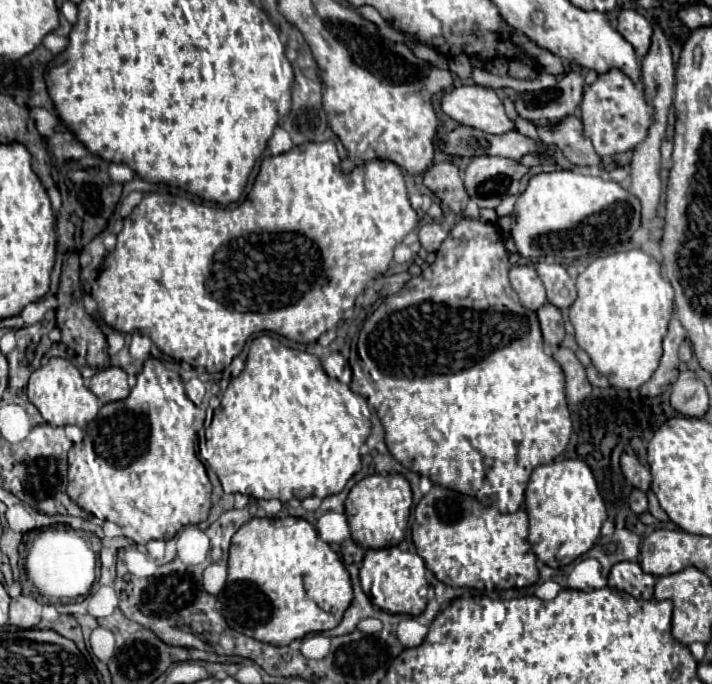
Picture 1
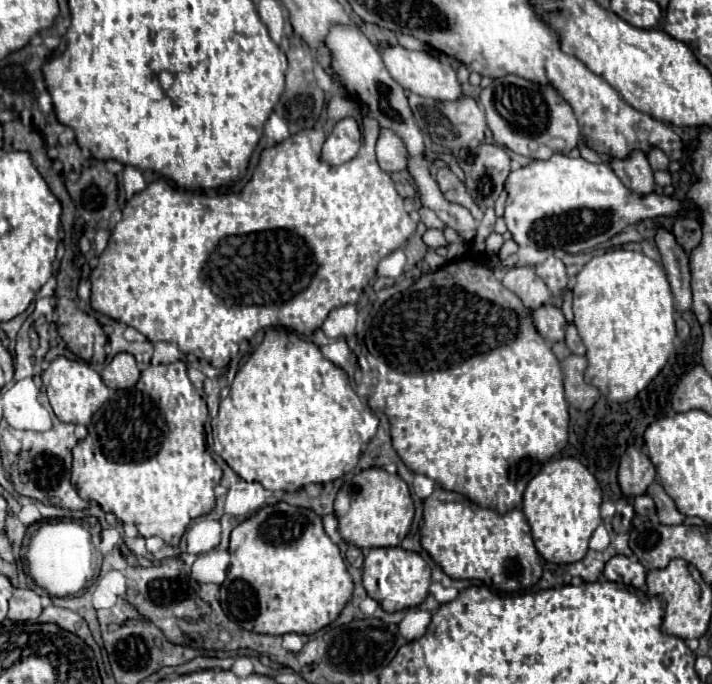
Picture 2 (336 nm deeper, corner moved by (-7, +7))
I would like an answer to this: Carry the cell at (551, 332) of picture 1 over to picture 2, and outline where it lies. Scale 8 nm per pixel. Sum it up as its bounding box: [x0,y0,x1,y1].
[533,305,567,343]

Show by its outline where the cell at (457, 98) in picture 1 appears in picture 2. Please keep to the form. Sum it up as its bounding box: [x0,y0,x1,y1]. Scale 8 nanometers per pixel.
[381,45,461,101]

